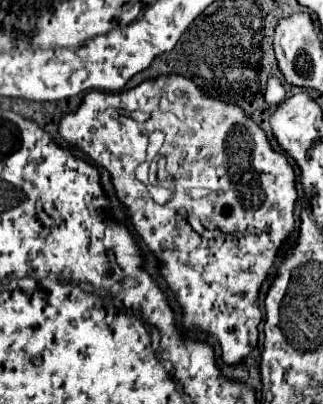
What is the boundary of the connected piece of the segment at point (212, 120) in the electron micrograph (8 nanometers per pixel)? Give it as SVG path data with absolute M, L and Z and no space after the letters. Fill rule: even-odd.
M178 73L160 75L156 79L142 81L138 87L128 89L128 91L120 91L120 93L100 93L100 91L88 93L74 113L68 113L68 115L64 115L60 119L58 135L70 147L74 147L78 151L84 151L84 155L88 155L94 165L98 165L98 167L102 167L102 169L106 169L110 173L114 191L116 191L116 195L118 195L126 215L132 219L134 231L140 235L140 239L146 243L146 247L158 259L158 275L160 275L160 279L166 281L168 289L176 295L176 301L178 301L178 305L182 309L182 325L186 329L198 329L198 331L202 331L206 335L214 335L218 339L218 343L220 343L222 361L226 365L242 363L246 359L246 355L250 355L256 349L256 343L258 343L258 323L262 321L262 309L260 309L260 303L258 302L260 287L268 279L270 269L274 267L274 261L278 257L278 251L288 241L288 237L294 233L294 225L296 225L294 209L296 209L296 201L298 201L298 191L296 191L294 167L288 163L288 157L284 153L276 153L272 149L272 145L270 145L270 141L266 137L266 131L258 123L254 123L254 119L250 119L240 105L210 97L192 79L188 79L184 75L178 75ZM156 129L160 129L164 133L164 145L158 151L158 157L164 157L164 179L158 179L160 177L160 165L158 165L158 161L152 161L148 179L144 183L144 181L140 181L136 177L136 167L146 161L146 149L148 149L148 143L150 143L150 133L156 131ZM150 187L164 187L164 189L168 189L172 193L168 203L164 203L164 205L156 203L152 199Z

